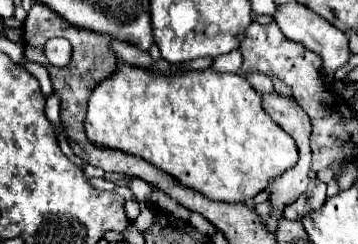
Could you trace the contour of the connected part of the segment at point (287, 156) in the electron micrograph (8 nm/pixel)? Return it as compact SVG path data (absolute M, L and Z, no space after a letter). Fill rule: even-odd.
M119 63L119 69L113 77L101 81L95 91L93 97L89 99L89 107L87 107L87 119L85 119L85 131L89 141L95 147L103 147L103 149L115 149L115 151L123 151L135 157L141 157L145 161L149 161L151 165L155 165L157 169L165 171L167 175L171 175L175 181L179 181L183 187L195 189L201 195L205 195L211 201L225 201L225 203L245 203L249 199L253 199L257 193L265 191L267 185L275 179L281 177L287 169L291 169L297 163L297 147L291 139L291 135L287 135L273 119L269 119L261 107L261 95L241 77L235 73L217 73L213 69L205 69L205 71L189 71L181 77L155 77L151 75L147 69L141 67L133 67L127 63Z

